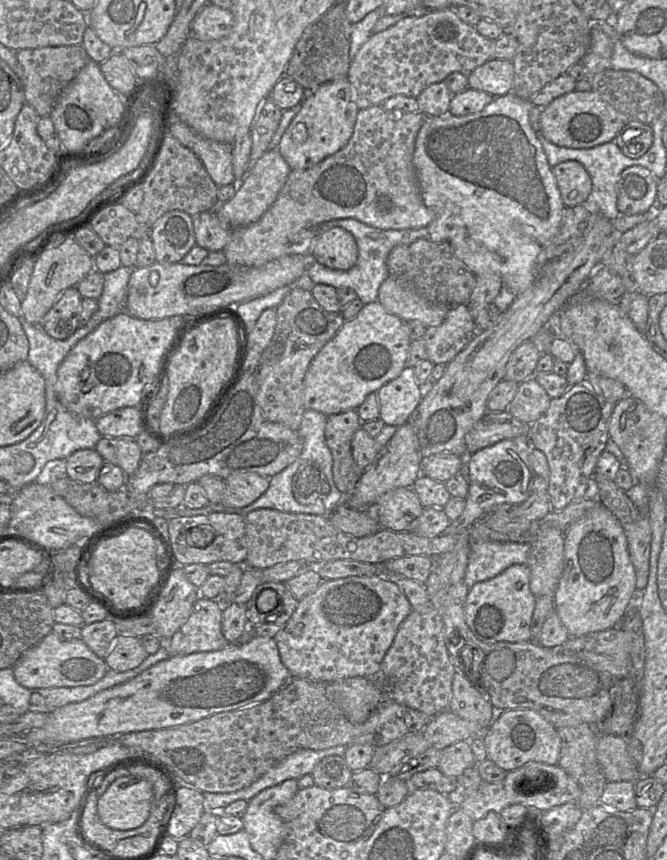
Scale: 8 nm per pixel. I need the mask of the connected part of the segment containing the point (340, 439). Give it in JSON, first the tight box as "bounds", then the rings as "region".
{"bounds":[325,410,363,495],"region":[[[347,410],[328,416],[325,439],[333,458],[333,478],[337,488],[349,495],[356,487],[363,471],[352,457],[351,442],[358,428],[362,427],[356,410]]]}

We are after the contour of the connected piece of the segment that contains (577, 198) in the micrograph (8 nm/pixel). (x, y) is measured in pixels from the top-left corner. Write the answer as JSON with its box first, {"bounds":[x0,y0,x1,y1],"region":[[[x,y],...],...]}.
{"bounds":[552,160,592,207],"region":[[[569,160],[552,167],[552,170],[566,207],[590,203],[592,180],[581,163]]]}

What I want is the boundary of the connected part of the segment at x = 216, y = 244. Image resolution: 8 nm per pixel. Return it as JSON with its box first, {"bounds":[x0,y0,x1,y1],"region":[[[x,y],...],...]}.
{"bounds":[192,210,230,252],"region":[[[214,210],[192,216],[196,244],[209,252],[223,251],[229,241],[230,229],[217,217]]]}

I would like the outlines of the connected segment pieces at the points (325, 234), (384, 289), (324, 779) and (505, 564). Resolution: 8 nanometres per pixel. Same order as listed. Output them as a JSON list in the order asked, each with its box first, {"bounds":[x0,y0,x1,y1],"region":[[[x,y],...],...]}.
[{"bounds":[310,227,358,271],"region":[[[334,227],[317,233],[310,255],[330,269],[346,271],[356,264],[358,246],[349,231]]]},{"bounds":[377,277,452,328],"region":[[[388,277],[380,285],[377,301],[404,322],[416,320],[426,328],[440,325],[452,307],[424,298],[394,277]]]},{"bounds":[311,755,353,789],"region":[[[333,755],[323,758],[311,773],[314,784],[324,789],[347,787],[353,771],[344,757]]]},{"bounds":[464,541,530,589],"region":[[[478,541],[471,542],[469,559],[464,575],[464,584],[470,589],[474,584],[489,580],[514,564],[526,564],[530,543]]]}]

